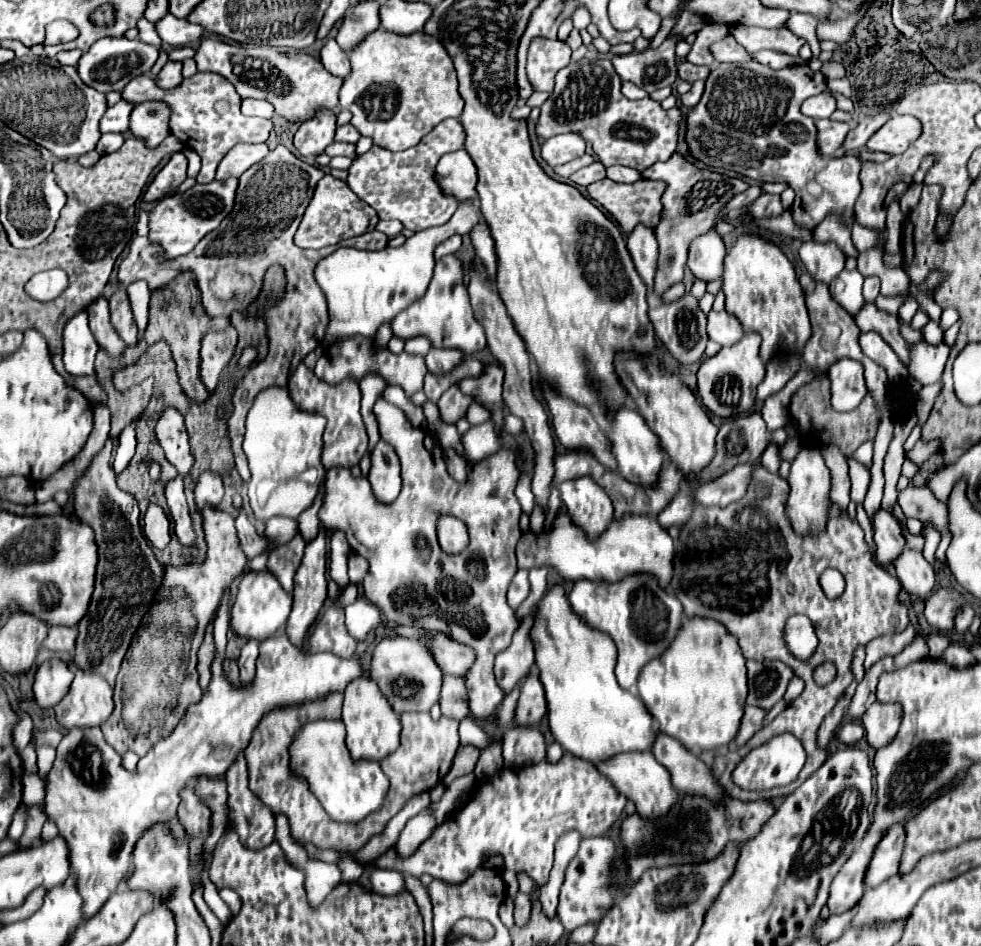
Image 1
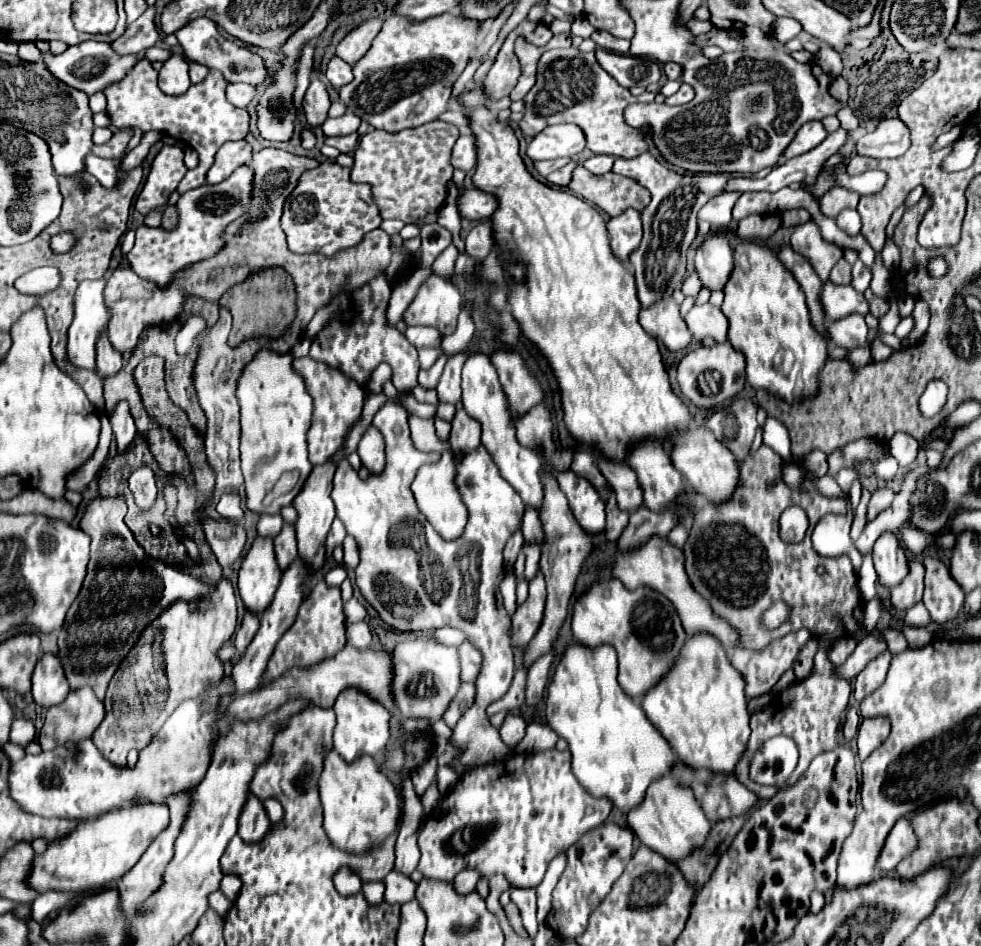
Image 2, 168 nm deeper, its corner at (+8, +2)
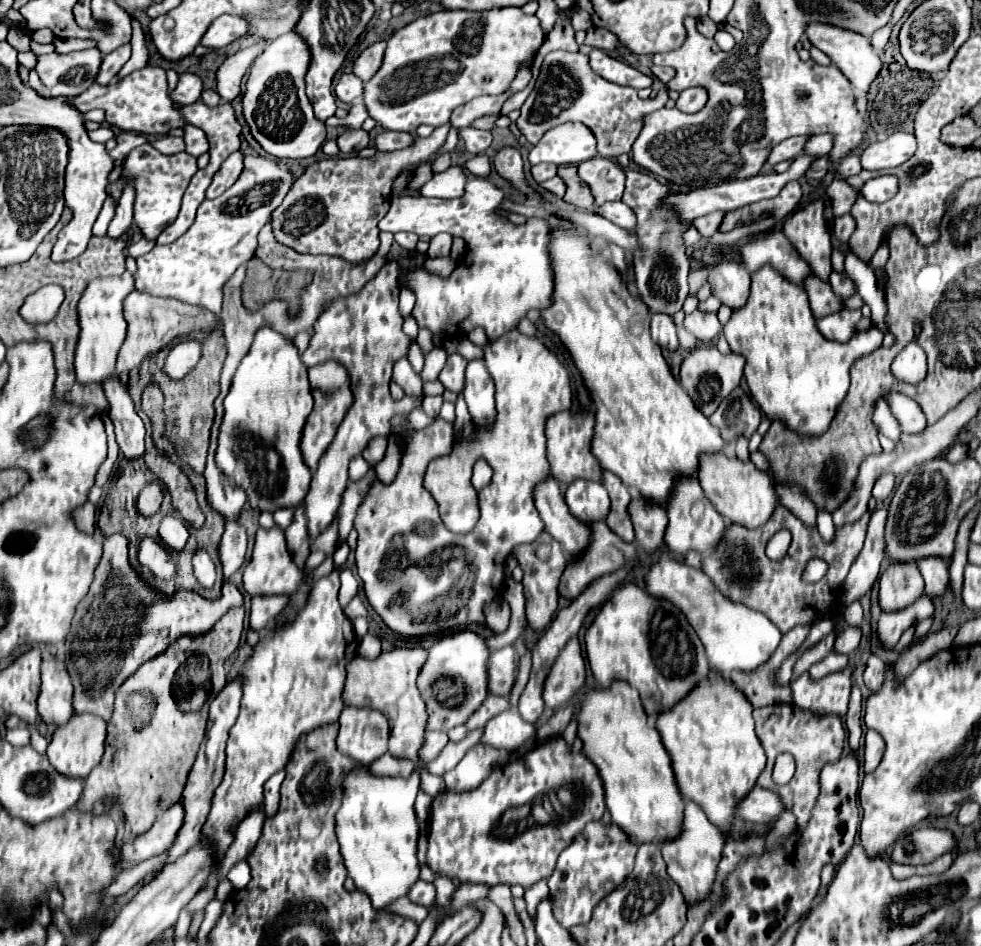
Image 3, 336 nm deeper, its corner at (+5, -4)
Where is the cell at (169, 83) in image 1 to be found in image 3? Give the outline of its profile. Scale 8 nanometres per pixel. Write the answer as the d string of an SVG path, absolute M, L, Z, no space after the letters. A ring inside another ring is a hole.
M186 71L180 75L176 89L170 93L170 99L180 105L190 105L200 99L200 93L202 93L202 79L198 75Z

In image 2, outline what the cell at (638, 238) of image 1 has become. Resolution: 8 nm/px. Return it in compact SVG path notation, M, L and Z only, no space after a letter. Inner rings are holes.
M625 209L625 213L611 217L607 223L611 237L611 249L621 261L629 261L629 253L641 243L641 213L635 209Z

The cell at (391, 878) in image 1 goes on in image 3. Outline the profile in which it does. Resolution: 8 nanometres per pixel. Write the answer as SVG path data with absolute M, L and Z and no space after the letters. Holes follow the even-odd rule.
M418 881L418 883L414 883L414 885L410 887L410 891L408 891L408 895L406 895L406 897L408 897L412 903L416 903L416 905L430 907L430 905L432 905L434 895L436 895L436 891L434 891L432 883Z

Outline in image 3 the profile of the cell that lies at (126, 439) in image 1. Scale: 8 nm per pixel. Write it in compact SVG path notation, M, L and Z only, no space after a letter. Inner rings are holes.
M116 373L104 379L104 393L110 401L110 419L116 427L116 441L126 459L144 455L144 421L138 417L136 407L128 395L128 385Z

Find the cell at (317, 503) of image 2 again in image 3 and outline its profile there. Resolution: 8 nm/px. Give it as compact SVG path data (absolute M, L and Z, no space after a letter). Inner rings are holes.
M388 261L380 273L364 285L360 293L348 297L336 297L328 303L326 311L314 323L314 335L310 339L310 347L302 353L302 361L306 367L324 363L334 359L342 363L352 377L354 405L338 427L336 439L332 447L320 459L320 465L312 477L310 491L304 499L304 511L308 519L308 535L316 539L320 531L328 529L328 525L336 519L342 493L348 485L348 463L352 457L360 455L366 443L376 435L390 435L390 419L396 413L410 413L421 407L424 396L404 396L401 400L392 399L390 395L390 377L392 365L408 355L410 337L402 331L402 315L398 313L398 263Z

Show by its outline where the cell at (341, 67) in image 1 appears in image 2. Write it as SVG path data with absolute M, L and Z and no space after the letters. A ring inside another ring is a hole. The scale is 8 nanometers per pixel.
M333 57L327 65L327 79L335 89L341 89L343 85L349 85L349 81L353 81L353 71L351 65L341 61L339 57Z

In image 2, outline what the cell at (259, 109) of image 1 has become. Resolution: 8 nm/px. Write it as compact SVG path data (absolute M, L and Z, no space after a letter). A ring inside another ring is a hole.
M229 83L227 85L227 99L235 107L247 107L247 103L255 97L255 87L247 83Z

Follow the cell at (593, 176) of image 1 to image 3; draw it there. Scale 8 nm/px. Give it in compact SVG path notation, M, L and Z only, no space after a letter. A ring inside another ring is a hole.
M556 175L556 177L552 177L550 181L544 181L540 187L544 187L544 189L548 189L548 191L552 191L554 195L558 195L558 197L562 197L564 193L566 193L566 185L562 183L562 179Z

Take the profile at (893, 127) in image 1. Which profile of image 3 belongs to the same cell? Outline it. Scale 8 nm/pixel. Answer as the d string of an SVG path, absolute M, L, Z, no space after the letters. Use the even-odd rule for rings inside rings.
M898 131L880 143L868 145L860 155L860 163L862 163L862 169L868 169L868 171L890 169L908 161L914 155L914 151L916 151L914 135Z

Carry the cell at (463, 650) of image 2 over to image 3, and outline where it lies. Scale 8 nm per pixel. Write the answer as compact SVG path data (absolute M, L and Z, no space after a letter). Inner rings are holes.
M512 645L492 651L488 665L486 665L486 675L488 675L488 693L494 695L510 695L510 689L516 679L516 651Z

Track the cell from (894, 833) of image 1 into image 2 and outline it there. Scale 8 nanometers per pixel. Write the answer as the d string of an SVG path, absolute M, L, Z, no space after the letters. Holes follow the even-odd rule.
M901 817L891 829L885 847L879 855L879 869L883 869L885 873L893 871L903 857L913 853L913 849L917 849L917 835L913 833L911 821L907 817Z

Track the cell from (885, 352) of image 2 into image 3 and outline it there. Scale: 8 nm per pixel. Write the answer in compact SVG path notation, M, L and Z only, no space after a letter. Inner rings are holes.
M764 265L762 269L752 273L750 297L744 307L732 311L730 321L724 325L724 337L734 353L740 353L746 357L744 377L752 393L752 399L756 401L760 411L770 421L780 419L782 423L786 423L792 431L800 435L820 435L828 429L836 407L846 397L848 385L850 385L850 375L848 375L850 365L858 357L870 355L876 349L880 349L884 335L876 327L872 327L866 333L858 333L856 339L850 339L848 343L836 343L836 341L824 339L820 331L816 329L816 321L808 307L808 297L804 287L784 279L774 267Z

